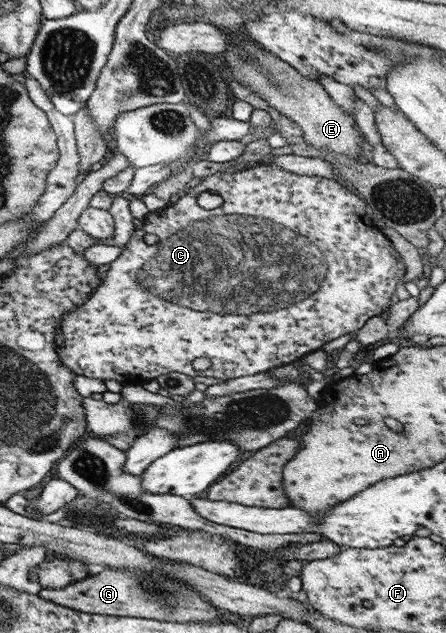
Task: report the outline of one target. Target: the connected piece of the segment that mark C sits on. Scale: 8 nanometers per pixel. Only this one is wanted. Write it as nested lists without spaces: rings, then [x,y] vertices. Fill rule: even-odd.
[[[261,164],[259,167],[231,173],[219,171],[203,178],[197,186],[190,187],[187,193],[182,193],[177,202],[164,204],[159,210],[150,211],[143,219],[143,227],[134,232],[131,242],[122,249],[121,256],[109,265],[105,279],[101,280],[101,284],[96,287],[87,302],[61,316],[56,345],[59,362],[75,376],[82,375],[103,381],[111,379],[121,381],[125,386],[142,386],[159,375],[172,372],[180,372],[193,378],[205,376],[225,381],[257,375],[288,364],[293,365],[306,354],[322,349],[323,345],[332,339],[358,332],[366,321],[380,316],[383,309],[391,305],[396,287],[406,274],[399,252],[366,214],[367,206],[357,193],[349,191],[336,177],[295,175],[277,165]],[[203,191],[221,195],[223,204],[212,210],[199,206],[197,197]],[[199,357],[207,357],[211,362],[211,367],[206,371],[195,371],[193,368],[193,361]]]

